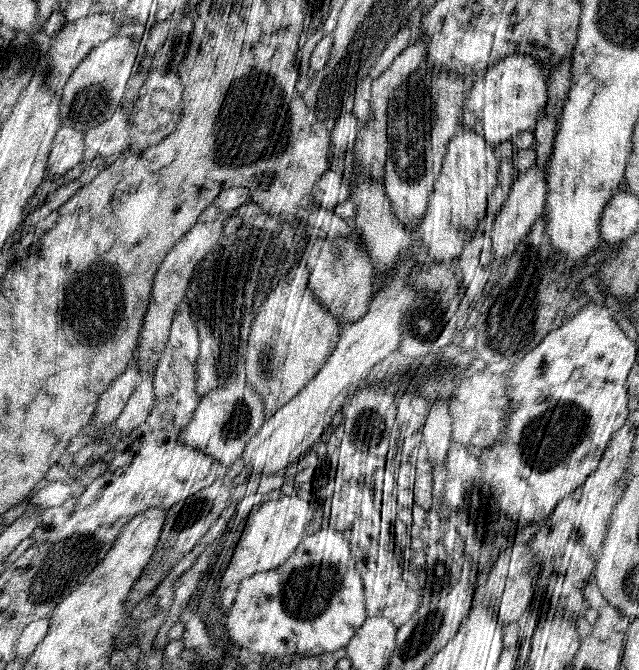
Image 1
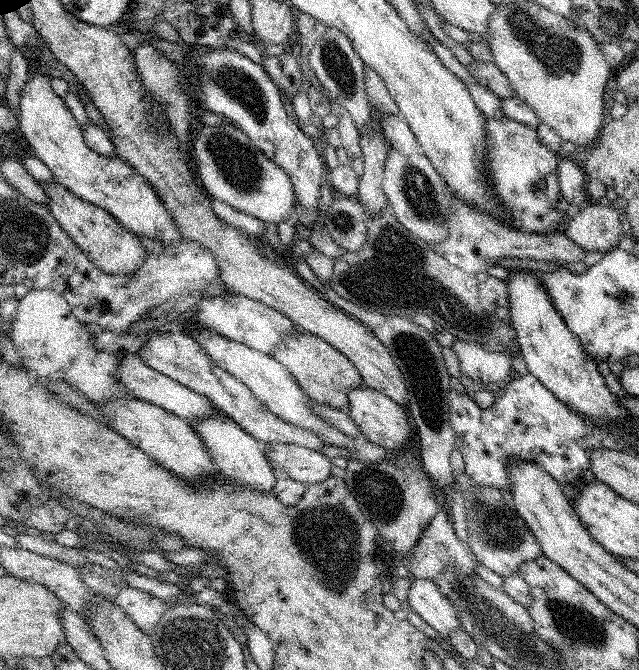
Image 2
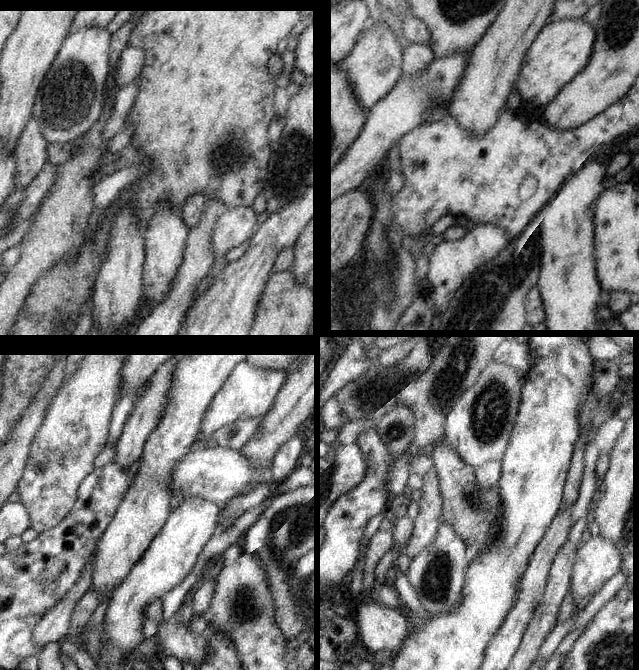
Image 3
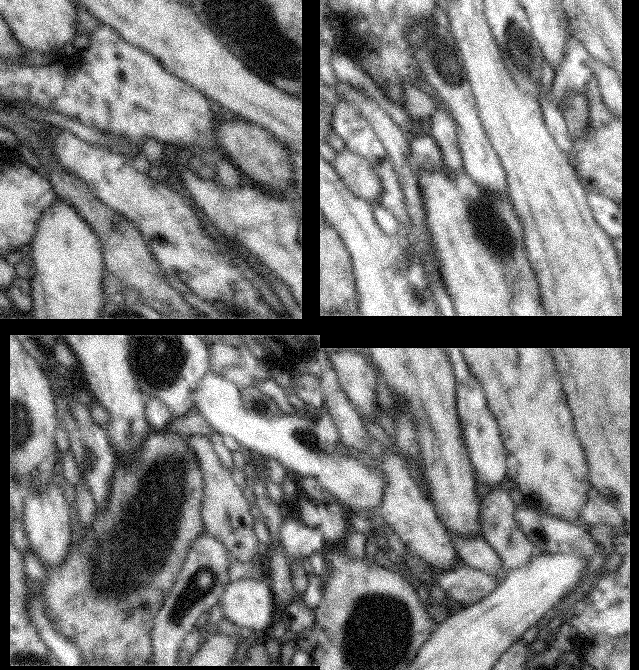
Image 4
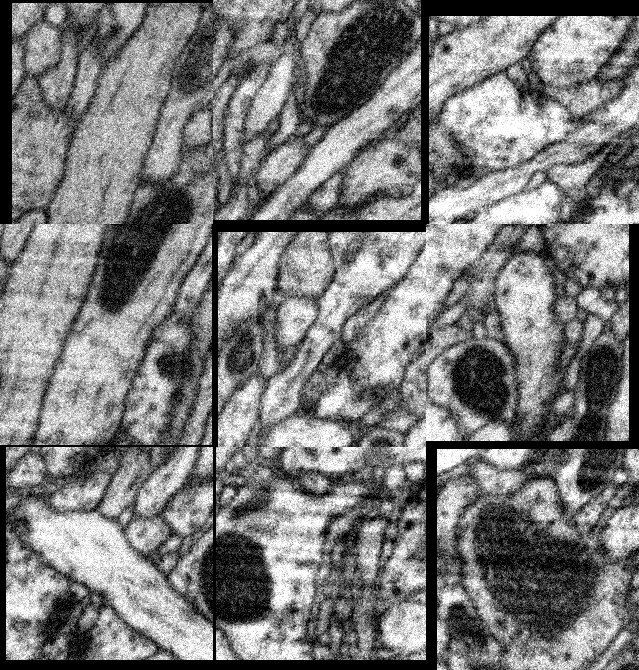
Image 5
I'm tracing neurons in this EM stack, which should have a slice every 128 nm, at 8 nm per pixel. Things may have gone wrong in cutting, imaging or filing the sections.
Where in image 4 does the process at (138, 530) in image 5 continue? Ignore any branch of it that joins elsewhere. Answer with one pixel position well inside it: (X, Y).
(467, 586)

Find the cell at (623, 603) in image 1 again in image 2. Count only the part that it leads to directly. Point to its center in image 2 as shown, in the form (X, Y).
(554, 63)

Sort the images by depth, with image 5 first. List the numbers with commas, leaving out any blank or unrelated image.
5, 4, 3, 2, 1

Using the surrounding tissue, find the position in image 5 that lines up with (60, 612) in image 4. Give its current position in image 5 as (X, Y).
(597, 616)

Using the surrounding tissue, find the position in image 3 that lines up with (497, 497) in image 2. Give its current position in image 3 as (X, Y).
(433, 128)

